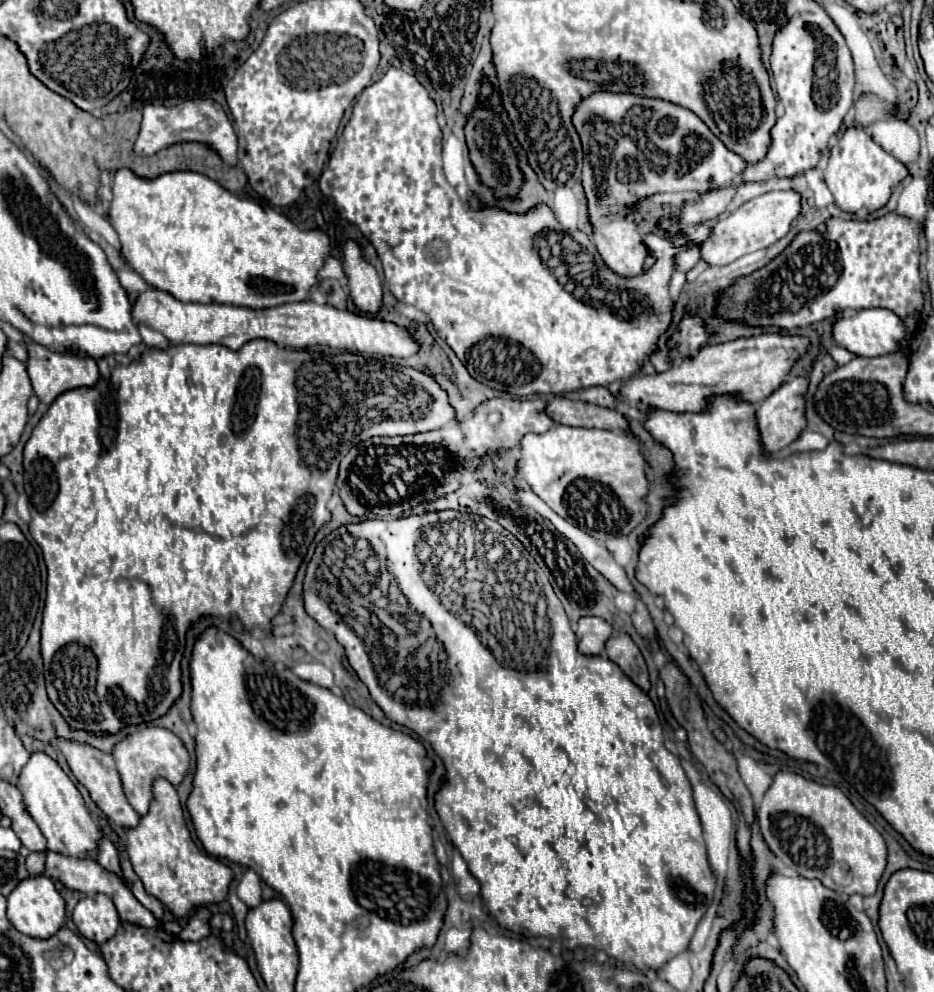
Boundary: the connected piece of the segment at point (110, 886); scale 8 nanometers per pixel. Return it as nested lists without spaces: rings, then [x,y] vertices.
[[[49,851],[47,853],[47,859],[45,859],[45,871],[41,873],[43,877],[49,877],[53,881],[59,881],[61,885],[65,885],[67,889],[75,889],[75,891],[81,891],[81,893],[91,893],[91,891],[97,891],[97,893],[105,893],[109,895],[113,901],[115,901],[115,907],[117,907],[117,913],[121,919],[125,919],[127,923],[135,923],[135,925],[141,925],[141,927],[157,927],[157,921],[155,917],[133,897],[131,889],[115,875],[115,873],[109,873],[105,871],[97,861],[91,861],[91,859],[73,859],[73,857],[63,857],[59,853],[53,853]]]

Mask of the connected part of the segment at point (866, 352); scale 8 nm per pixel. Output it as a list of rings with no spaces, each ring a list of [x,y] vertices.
[[[861,309],[853,317],[839,317],[833,323],[833,341],[847,351],[861,355],[861,357],[877,357],[877,355],[887,355],[895,351],[897,347],[907,347],[905,339],[905,327],[903,321],[889,309]]]

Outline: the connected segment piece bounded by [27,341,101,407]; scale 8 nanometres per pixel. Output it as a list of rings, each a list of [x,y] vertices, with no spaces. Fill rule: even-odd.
[[[27,341],[27,349],[29,349],[29,361],[27,361],[27,373],[31,377],[33,383],[33,391],[39,397],[39,401],[43,405],[51,405],[59,393],[71,391],[71,389],[81,389],[81,387],[95,387],[101,379],[99,369],[95,359],[91,357],[75,357],[69,353],[53,353],[47,347],[41,347],[33,341]]]

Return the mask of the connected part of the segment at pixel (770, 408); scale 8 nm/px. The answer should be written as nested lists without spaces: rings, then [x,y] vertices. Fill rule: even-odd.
[[[795,377],[791,383],[781,385],[777,391],[773,391],[755,411],[757,417],[757,427],[759,427],[759,435],[761,435],[761,445],[765,455],[775,455],[779,451],[783,451],[789,443],[793,443],[799,433],[805,429],[805,417],[803,417],[803,409],[805,409],[805,401],[803,395],[807,391],[807,379],[803,377]]]

